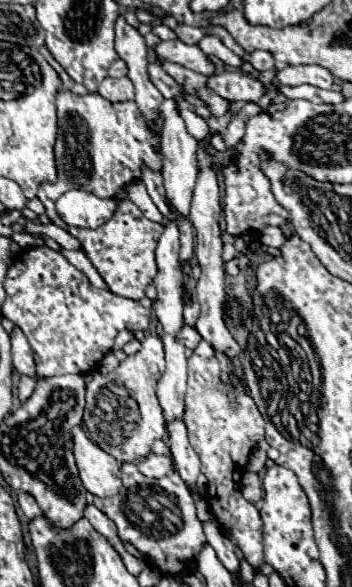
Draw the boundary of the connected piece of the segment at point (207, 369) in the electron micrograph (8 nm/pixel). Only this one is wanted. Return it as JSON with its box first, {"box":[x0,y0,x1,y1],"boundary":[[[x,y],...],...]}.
{"box":[186,341,264,569],"boundary":[[[200,341],[188,359],[188,391],[186,391],[186,415],[188,441],[194,447],[202,463],[202,473],[208,479],[206,501],[218,523],[228,531],[232,543],[236,543],[248,563],[254,569],[264,565],[260,543],[260,513],[240,495],[240,479],[248,463],[250,451],[264,439],[264,419],[250,397],[248,389],[232,379],[232,359],[216,351],[208,341]]]}

